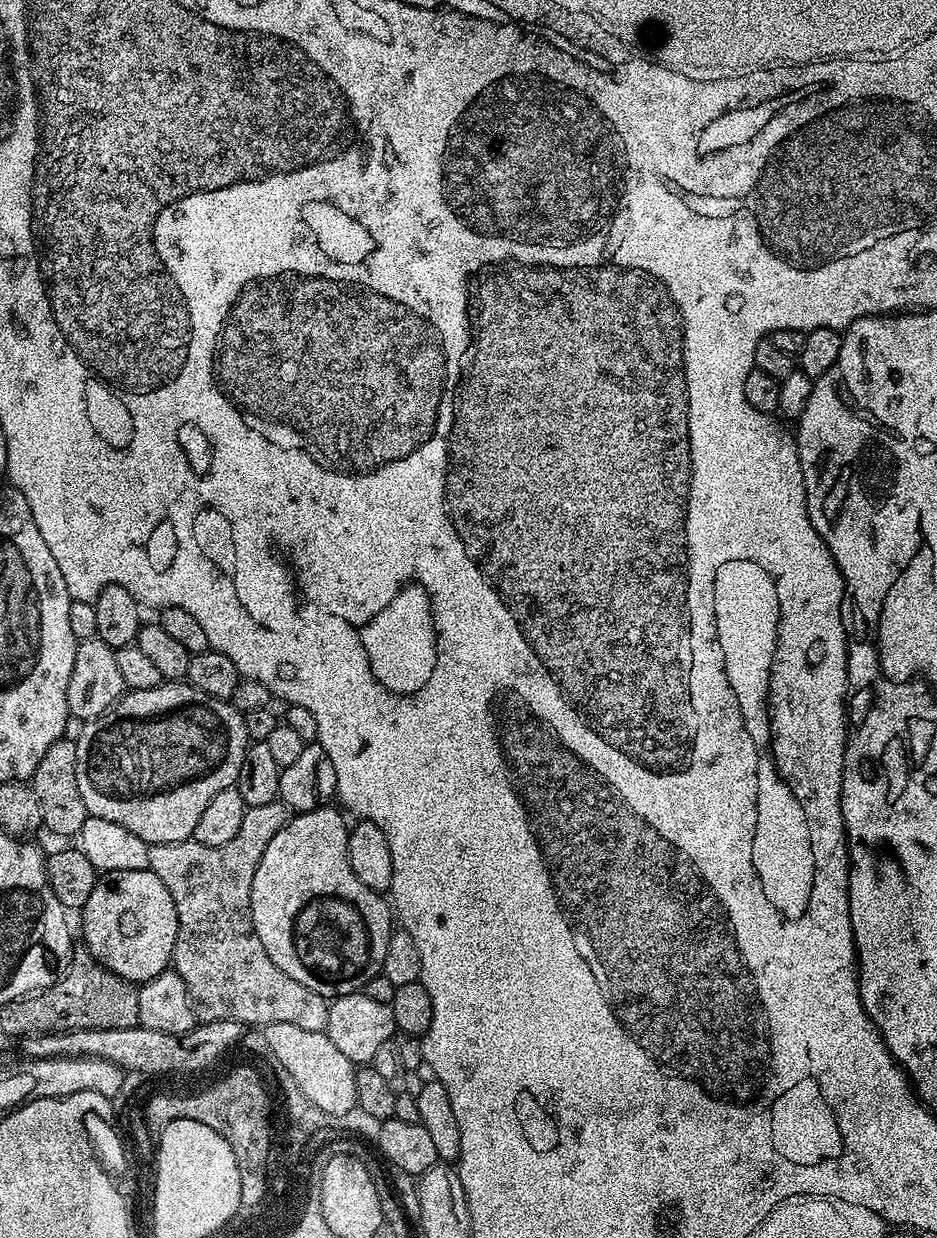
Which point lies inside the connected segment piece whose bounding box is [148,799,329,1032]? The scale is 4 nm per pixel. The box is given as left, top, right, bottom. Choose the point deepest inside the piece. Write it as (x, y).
(218, 954)

